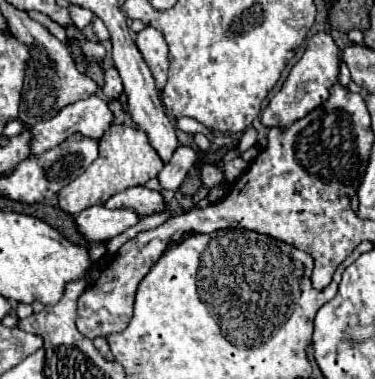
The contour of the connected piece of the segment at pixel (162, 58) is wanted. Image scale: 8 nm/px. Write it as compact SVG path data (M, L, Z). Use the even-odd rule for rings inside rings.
M145 27L143 31L137 33L135 43L137 43L147 67L151 69L157 87L161 89L167 81L167 67L169 67L167 43L165 43L163 35L153 27Z

